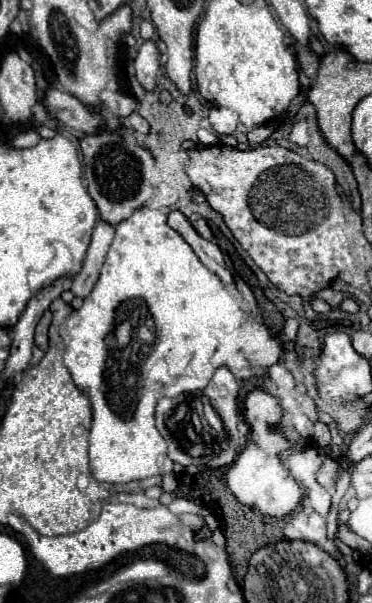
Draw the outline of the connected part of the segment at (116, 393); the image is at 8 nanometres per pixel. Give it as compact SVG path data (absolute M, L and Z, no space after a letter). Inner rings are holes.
M137 208L129 220L115 226L115 238L93 292L83 300L81 308L65 318L61 330L65 344L63 362L75 386L87 394L93 410L89 464L95 480L125 484L173 472L167 444L155 428L155 400L202 391L219 366L227 366L237 378L261 376L265 368L279 362L283 344L295 340L299 322L293 318L285 320L285 328L277 338L269 336L263 322L255 322L249 328L243 326L245 314L241 312L239 300L233 298L223 282L199 262L181 234L167 224L167 210ZM149 330L155 334L155 340L149 340Z

